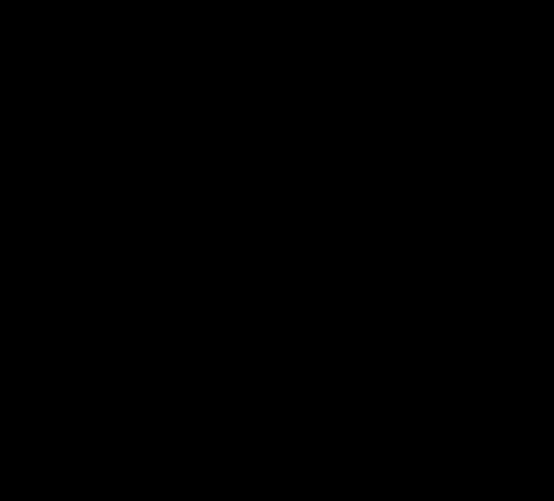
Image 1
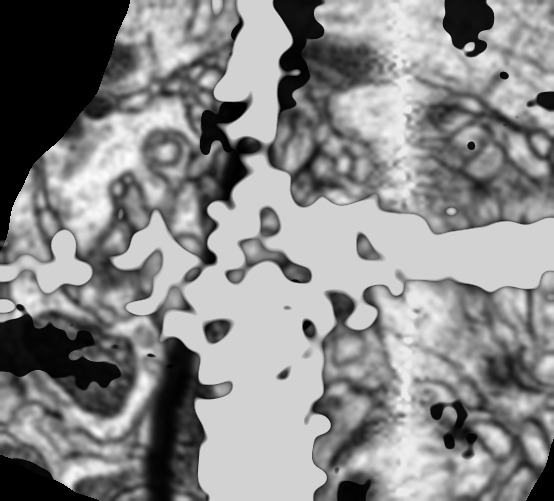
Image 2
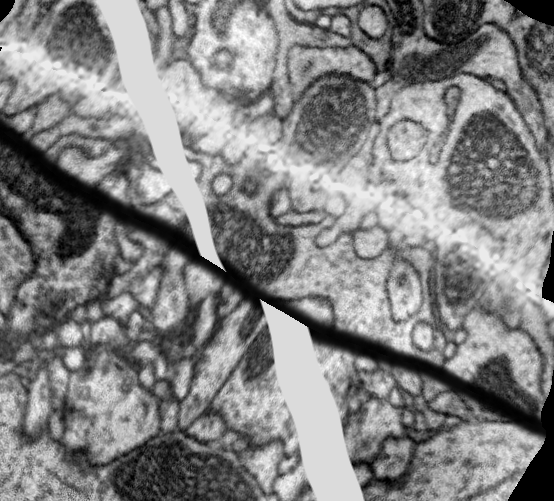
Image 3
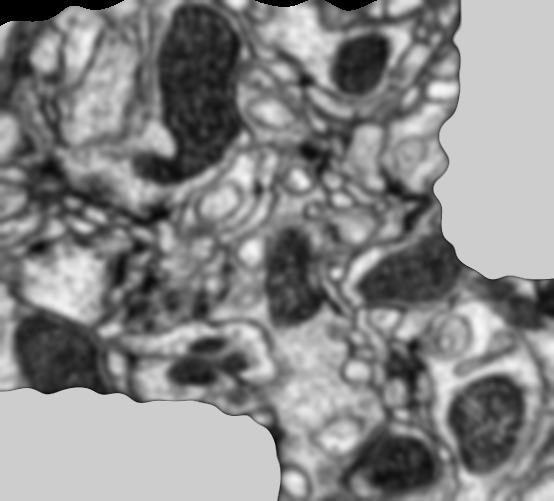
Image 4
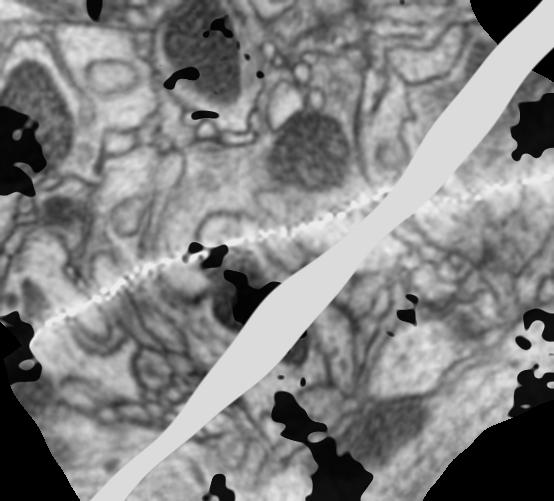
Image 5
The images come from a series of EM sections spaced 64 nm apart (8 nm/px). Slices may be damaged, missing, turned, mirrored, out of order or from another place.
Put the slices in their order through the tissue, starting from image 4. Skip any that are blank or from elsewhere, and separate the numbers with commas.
4, 3, 5, 2

